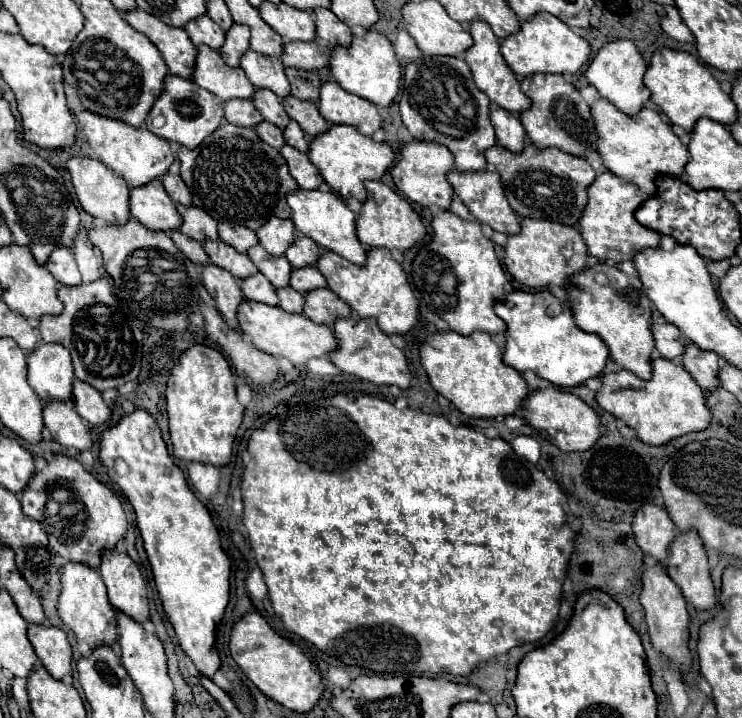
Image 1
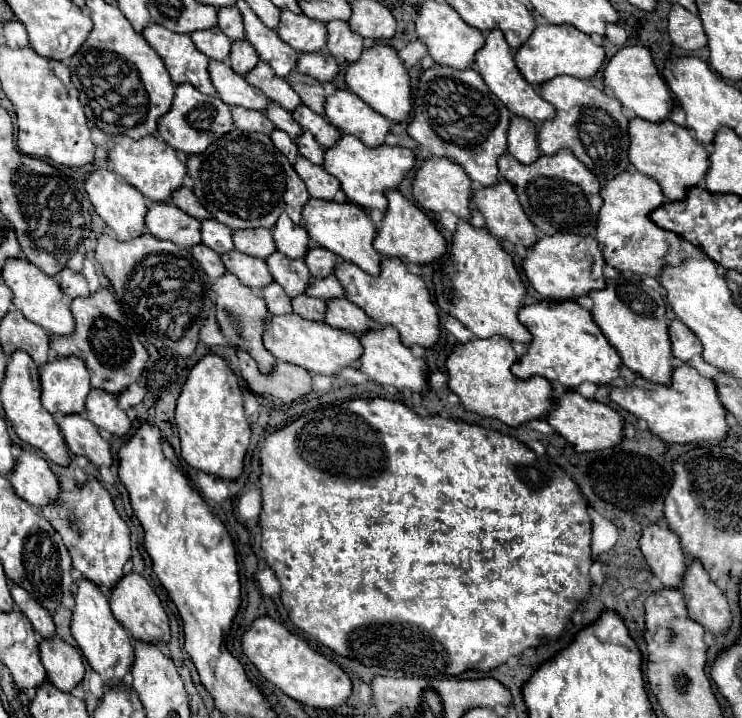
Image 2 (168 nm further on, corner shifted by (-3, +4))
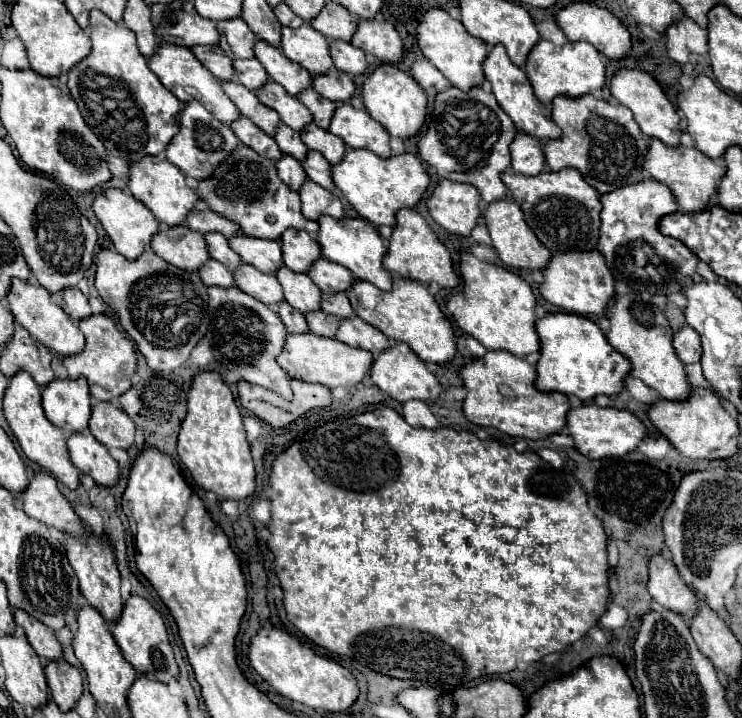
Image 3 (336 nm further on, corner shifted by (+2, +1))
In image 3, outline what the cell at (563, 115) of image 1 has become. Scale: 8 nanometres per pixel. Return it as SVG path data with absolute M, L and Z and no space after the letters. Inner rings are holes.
M584 95L582 99L558 97L552 103L552 119L562 129L562 139L544 145L550 171L574 167L600 195L644 179L642 171L650 141L642 135L632 113L624 105L602 101L594 95Z

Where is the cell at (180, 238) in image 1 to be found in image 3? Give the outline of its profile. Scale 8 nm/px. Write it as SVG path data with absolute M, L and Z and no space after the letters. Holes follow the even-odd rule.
M210 259L208 265L204 265L200 269L200 277L204 281L204 285L218 285L218 287L234 287L234 275L218 261Z

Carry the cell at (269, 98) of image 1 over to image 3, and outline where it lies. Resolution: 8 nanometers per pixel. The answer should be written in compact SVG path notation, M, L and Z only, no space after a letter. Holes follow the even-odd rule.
M286 125L278 127L278 131L276 131L276 143L278 143L278 147L280 147L282 153L288 153L288 155L292 155L298 161L304 161L306 155L308 155L308 149L302 143L300 133L296 133L294 129L290 129Z

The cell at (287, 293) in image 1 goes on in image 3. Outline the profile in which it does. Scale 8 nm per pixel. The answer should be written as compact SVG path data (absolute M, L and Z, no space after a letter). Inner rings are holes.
M316 311L316 313L306 313L306 321L310 327L310 333L320 335L320 337L334 337L338 331L338 323L342 323L340 317L328 315L324 311Z

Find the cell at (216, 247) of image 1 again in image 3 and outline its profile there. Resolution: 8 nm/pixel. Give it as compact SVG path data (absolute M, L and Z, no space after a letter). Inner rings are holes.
M242 263L238 267L238 271L234 271L234 279L236 279L236 285L244 293L252 295L254 299L258 299L266 305L278 305L284 301L282 287L280 287L278 279L274 275L266 275L262 271L258 271L252 265Z

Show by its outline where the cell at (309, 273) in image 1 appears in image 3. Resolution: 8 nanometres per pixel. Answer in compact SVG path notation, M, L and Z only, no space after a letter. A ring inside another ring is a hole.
M338 293L338 295L326 295L324 301L322 301L322 311L326 313L332 313L340 319L348 319L354 315L352 307L350 307L350 301L346 297L346 293Z

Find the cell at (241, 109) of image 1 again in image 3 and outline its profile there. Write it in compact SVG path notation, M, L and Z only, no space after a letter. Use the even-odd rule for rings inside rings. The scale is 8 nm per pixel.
M240 117L232 125L232 131L236 133L236 137L240 139L242 145L258 151L258 155L266 155L270 161L278 161L282 157L282 151L278 149L278 145L274 143L274 139L268 137L262 129L254 127L254 123L250 119Z

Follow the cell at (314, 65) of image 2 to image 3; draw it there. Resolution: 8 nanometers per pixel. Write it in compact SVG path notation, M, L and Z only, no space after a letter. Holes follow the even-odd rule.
M338 69L330 71L328 75L312 77L312 87L314 87L314 91L318 91L322 97L330 99L336 105L348 101L354 95L354 91L356 91L352 75L342 73Z

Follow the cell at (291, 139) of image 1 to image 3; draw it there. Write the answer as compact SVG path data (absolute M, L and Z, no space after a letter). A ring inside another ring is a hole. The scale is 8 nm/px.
M308 151L306 163L302 163L302 165L314 183L322 185L328 191L336 191L336 185L332 181L332 173L330 173L330 163L318 151Z

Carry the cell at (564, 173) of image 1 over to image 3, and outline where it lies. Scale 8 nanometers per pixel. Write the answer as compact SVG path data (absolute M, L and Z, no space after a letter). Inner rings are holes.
M506 171L502 181L510 189L514 201L520 205L526 223L546 249L552 253L596 249L600 239L600 195L582 179L582 175L578 175L578 171L542 171L536 177L524 177L520 173Z

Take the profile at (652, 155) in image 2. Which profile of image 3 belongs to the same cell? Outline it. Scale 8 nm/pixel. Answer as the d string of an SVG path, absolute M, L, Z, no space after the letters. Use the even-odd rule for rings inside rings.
M652 139L652 145L650 145L648 153L646 153L644 169L656 181L660 181L660 183L670 187L670 191L674 193L682 213L698 213L698 211L710 209L712 197L718 193L718 183L720 183L720 179L726 173L724 165L716 165L702 151L690 149L690 147L684 147L684 145L680 145L680 147L666 147L658 139Z

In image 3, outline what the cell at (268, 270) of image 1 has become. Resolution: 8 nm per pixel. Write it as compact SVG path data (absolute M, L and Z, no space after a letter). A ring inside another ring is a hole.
M280 267L280 271L276 273L276 279L284 289L286 303L290 303L294 309L302 313L320 309L322 291L312 283L312 279L306 273L296 273L288 267Z

